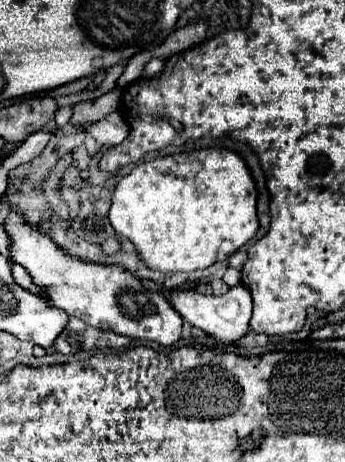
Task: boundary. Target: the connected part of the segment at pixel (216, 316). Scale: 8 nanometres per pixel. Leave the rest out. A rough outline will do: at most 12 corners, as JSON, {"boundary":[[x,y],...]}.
{"boundary":[[176,288],[170,304],[192,326],[232,344],[248,332],[252,296]]}

